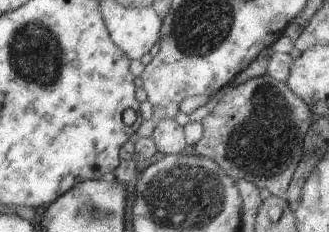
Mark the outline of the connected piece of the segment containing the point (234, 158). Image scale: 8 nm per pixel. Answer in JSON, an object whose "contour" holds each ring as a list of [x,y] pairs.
{"contour":[[[270,75],[248,79],[244,83],[224,93],[214,109],[201,122],[202,137],[196,141],[194,154],[212,159],[232,179],[244,179],[259,190],[267,189],[271,196],[284,199],[289,189],[289,182],[298,163],[302,162],[302,139],[312,125],[310,109],[292,93],[285,83],[275,81]]]}

